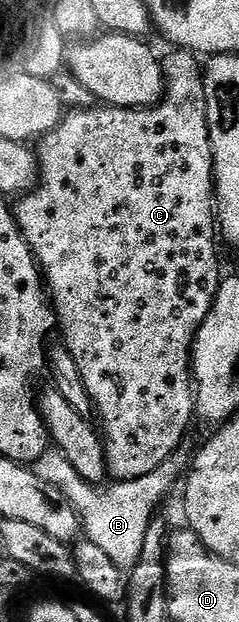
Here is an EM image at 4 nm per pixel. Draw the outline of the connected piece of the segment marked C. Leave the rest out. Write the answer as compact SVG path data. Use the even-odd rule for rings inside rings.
M175 50L171 57L165 60L165 95L158 104L152 104L150 108L117 108L114 106L99 106L103 108L83 108L80 112L68 111L60 120L56 128L42 137L37 144L37 159L41 169L41 175L38 185L31 189L22 197L23 200L17 204L17 219L20 227L23 229L23 236L31 243L34 249L36 259L42 264L42 271L45 273L46 279L50 281L50 289L53 291L54 299L59 299L58 307L61 311L58 313L58 321L61 328L75 335L75 341L70 341L69 347L76 357L81 358L81 368L84 373L91 372L91 396L95 399L99 406L99 412L104 416L102 431L105 433L106 455L109 457L109 472L116 481L132 480L133 478L141 478L145 474L149 474L149 470L157 470L157 466L161 466L161 462L165 462L174 452L180 451L183 439L187 436L187 427L194 421L197 416L197 392L193 387L193 345L195 337L199 333L207 316L211 312L211 307L215 302L215 296L219 293L221 283L221 275L219 276L219 248L215 245L215 232L217 236L217 193L215 191L215 154L216 149L213 147L213 132L211 136L211 116L207 113L207 84L203 81L203 68L199 65L200 57L190 50Z

